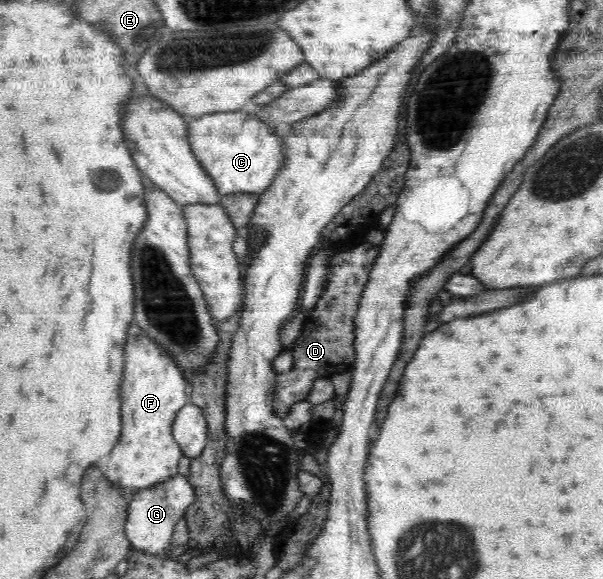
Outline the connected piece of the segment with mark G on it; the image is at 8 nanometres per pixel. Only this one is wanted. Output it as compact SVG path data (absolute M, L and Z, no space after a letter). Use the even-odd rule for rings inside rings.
M178 472L174 478L154 484L150 488L136 490L127 506L127 521L124 533L130 541L131 549L148 555L160 555L171 548L170 541L177 522L186 515L186 508L195 500L195 492L188 477Z

